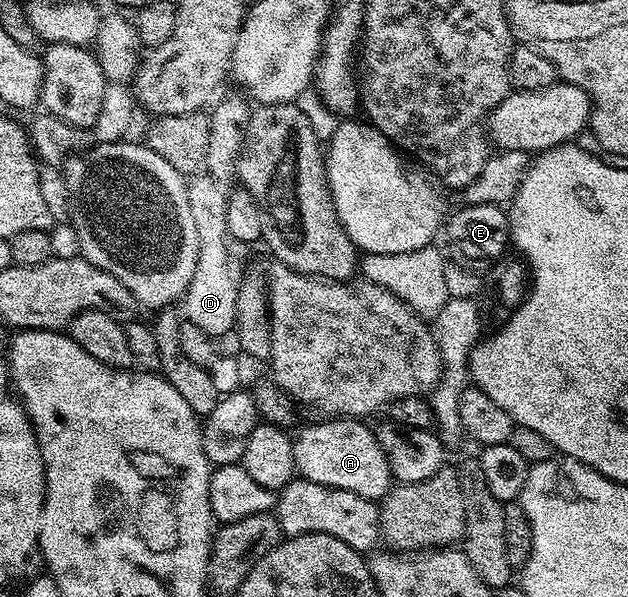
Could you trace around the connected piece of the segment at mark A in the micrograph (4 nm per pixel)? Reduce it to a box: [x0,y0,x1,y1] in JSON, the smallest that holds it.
[292,417,395,499]

